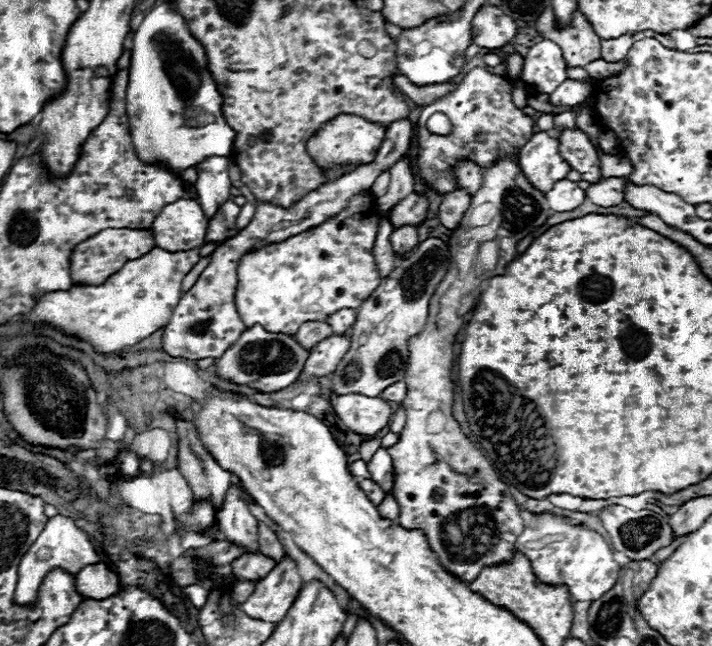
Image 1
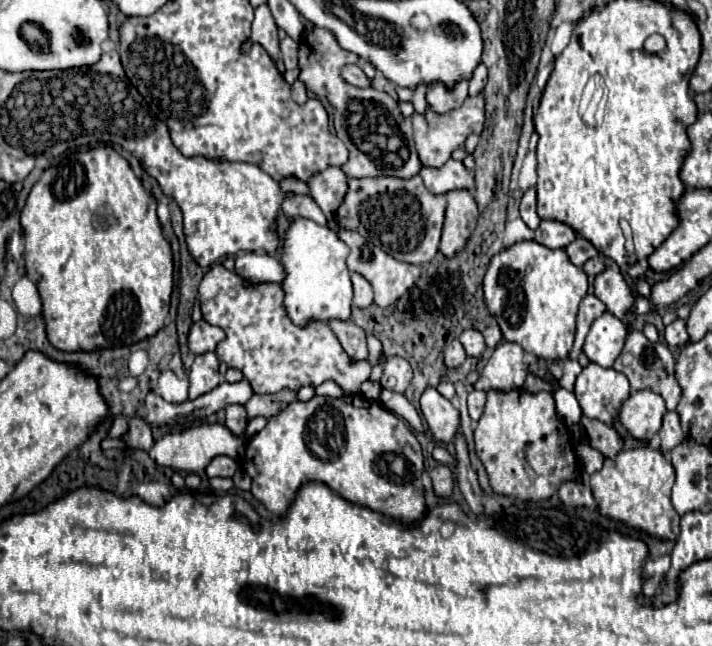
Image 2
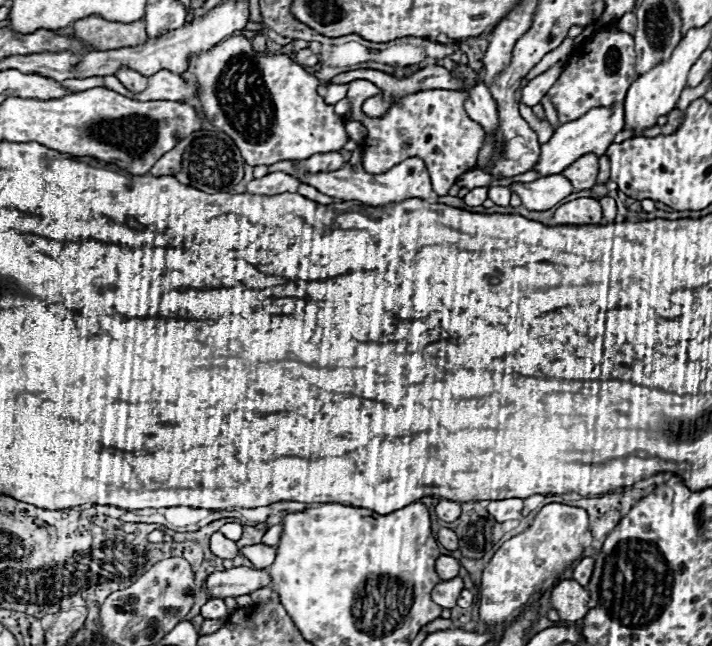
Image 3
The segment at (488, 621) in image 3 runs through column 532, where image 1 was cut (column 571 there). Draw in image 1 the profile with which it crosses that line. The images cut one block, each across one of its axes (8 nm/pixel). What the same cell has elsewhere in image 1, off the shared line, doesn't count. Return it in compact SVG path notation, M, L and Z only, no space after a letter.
M550 512L532 516L536 520L536 526L524 528L524 532L516 540L516 550L520 550L530 560L534 574L542 582L566 584L572 602L594 602L616 584L620 576L620 564L614 560L612 548L602 534L580 524L572 524L564 516Z

